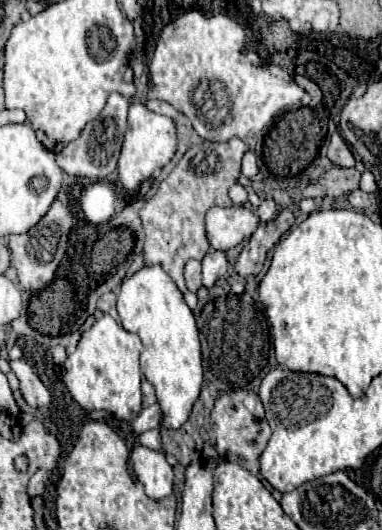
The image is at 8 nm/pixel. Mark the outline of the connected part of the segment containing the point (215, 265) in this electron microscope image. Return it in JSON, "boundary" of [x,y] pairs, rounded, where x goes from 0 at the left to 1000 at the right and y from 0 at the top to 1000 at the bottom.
{"boundary":[[[552,472],[552,475],[542,475],[542,483],[526,491],[526,502],[531,502],[531,517],[526,517],[531,540],[552,543],[552,540],[594,513],[599,494],[594,494],[594,487],[589,487],[584,475]]]}

